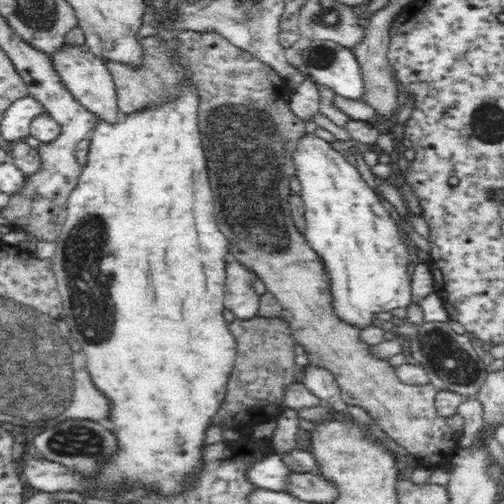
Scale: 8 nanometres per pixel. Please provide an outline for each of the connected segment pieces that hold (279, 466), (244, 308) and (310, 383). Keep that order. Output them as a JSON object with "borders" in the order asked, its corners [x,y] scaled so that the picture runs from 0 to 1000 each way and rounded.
{"borders":[[[[532,901],[516,913],[496,917],[488,946],[492,956],[508,962],[508,968],[560,976],[567,972],[571,940],[577,938],[556,903]]],[[[480,522],[456,524],[446,560],[444,607],[472,633],[492,635],[508,629],[516,585],[504,577],[496,544]]],[[[613,722],[605,730],[603,752],[605,768],[643,804],[669,817],[685,813],[688,802],[679,794],[673,762],[655,736],[637,726]]]]}

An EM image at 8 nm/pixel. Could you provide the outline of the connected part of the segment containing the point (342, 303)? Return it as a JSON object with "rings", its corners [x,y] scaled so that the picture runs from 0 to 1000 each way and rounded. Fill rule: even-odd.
{"rings":[[[607,264],[599,278],[591,278],[591,294],[583,300],[585,347],[597,365],[593,387],[605,413],[607,450],[601,468],[641,516],[639,524],[653,552],[661,617],[683,639],[720,653],[750,641],[746,623],[778,619],[798,625],[817,601],[813,536],[819,512],[800,484],[802,470],[786,438],[758,411],[748,383],[720,357],[706,327],[698,329],[687,315],[677,300],[667,300],[625,264]]]}

